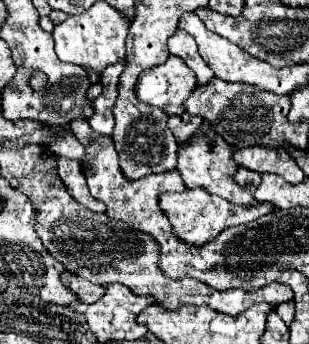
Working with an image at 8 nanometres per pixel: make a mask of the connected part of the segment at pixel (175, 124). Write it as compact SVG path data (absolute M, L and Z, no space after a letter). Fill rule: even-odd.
M184 112L182 116L176 116L176 114L168 116L168 126L170 126L174 138L178 140L178 144L188 142L200 124L202 124L202 118L188 114L188 112Z

